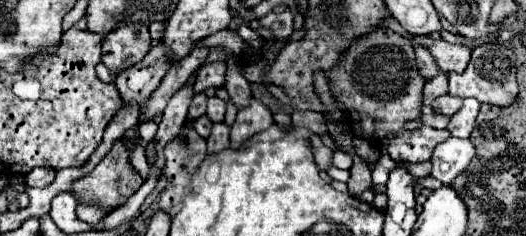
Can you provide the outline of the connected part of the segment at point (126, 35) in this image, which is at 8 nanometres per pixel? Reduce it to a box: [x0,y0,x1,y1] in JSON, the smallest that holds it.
[103,24,151,72]

